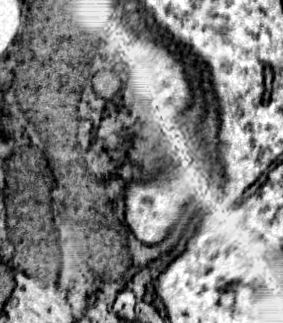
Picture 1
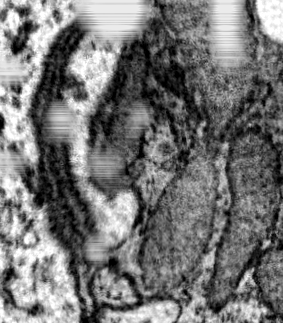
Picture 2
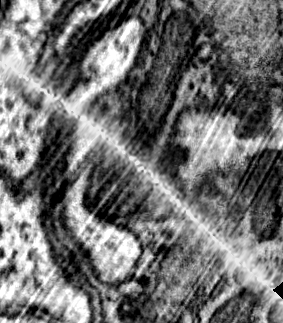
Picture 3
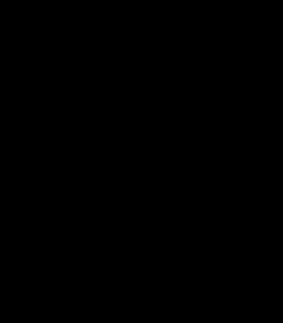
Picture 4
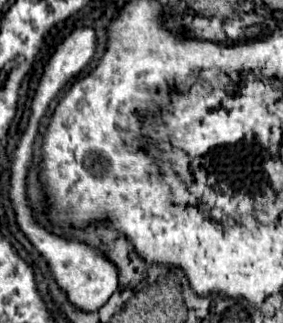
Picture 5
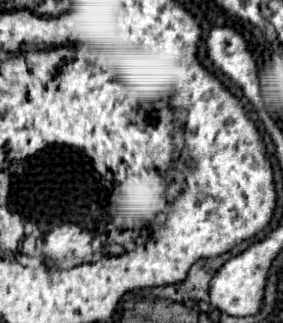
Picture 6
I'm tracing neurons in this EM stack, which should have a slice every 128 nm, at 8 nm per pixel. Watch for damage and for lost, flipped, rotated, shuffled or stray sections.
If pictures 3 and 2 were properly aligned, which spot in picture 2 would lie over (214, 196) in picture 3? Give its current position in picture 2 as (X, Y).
(199, 180)

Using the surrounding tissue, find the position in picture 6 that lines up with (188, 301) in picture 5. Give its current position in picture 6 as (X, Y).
(109, 302)

